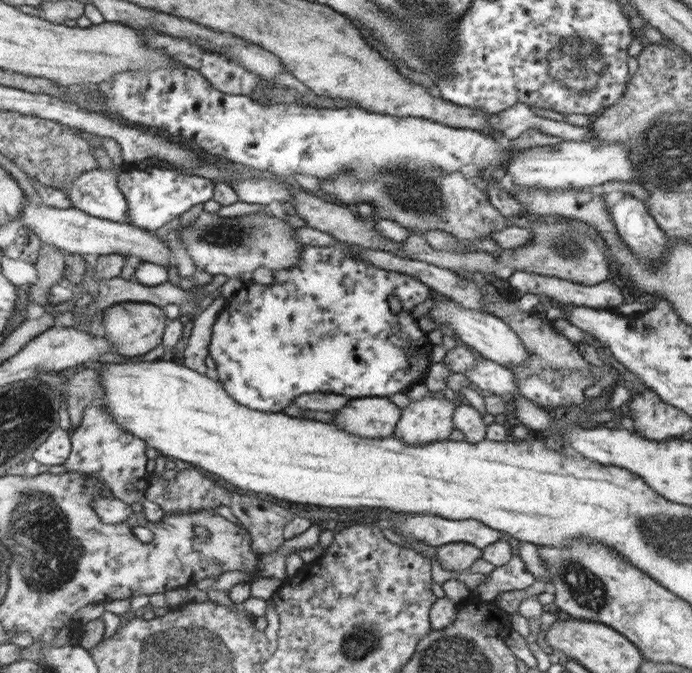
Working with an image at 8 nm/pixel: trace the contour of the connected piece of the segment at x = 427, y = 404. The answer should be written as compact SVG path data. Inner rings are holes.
M423 397L417 401L410 401L400 412L400 420L396 424L392 436L400 437L405 444L415 446L416 444L427 444L436 440L445 440L449 432L453 430L452 414L457 408L457 402L447 401L445 397Z

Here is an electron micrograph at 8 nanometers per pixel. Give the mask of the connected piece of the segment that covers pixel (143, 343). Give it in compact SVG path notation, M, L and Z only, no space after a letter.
M120 302L103 310L104 337L110 340L118 354L126 358L135 358L149 354L153 348L161 346L163 335L167 328L169 319L160 305L138 302Z

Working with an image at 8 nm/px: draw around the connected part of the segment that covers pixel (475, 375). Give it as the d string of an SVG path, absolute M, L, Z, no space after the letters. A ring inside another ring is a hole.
M487 359L476 361L476 365L463 374L473 386L507 400L517 391L511 371Z

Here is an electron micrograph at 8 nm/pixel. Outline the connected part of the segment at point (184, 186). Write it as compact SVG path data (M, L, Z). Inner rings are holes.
M148 166L145 170L136 168L131 172L121 173L118 186L129 202L128 223L155 232L167 222L181 218L195 206L214 200L216 188L211 179L173 172L159 166Z

